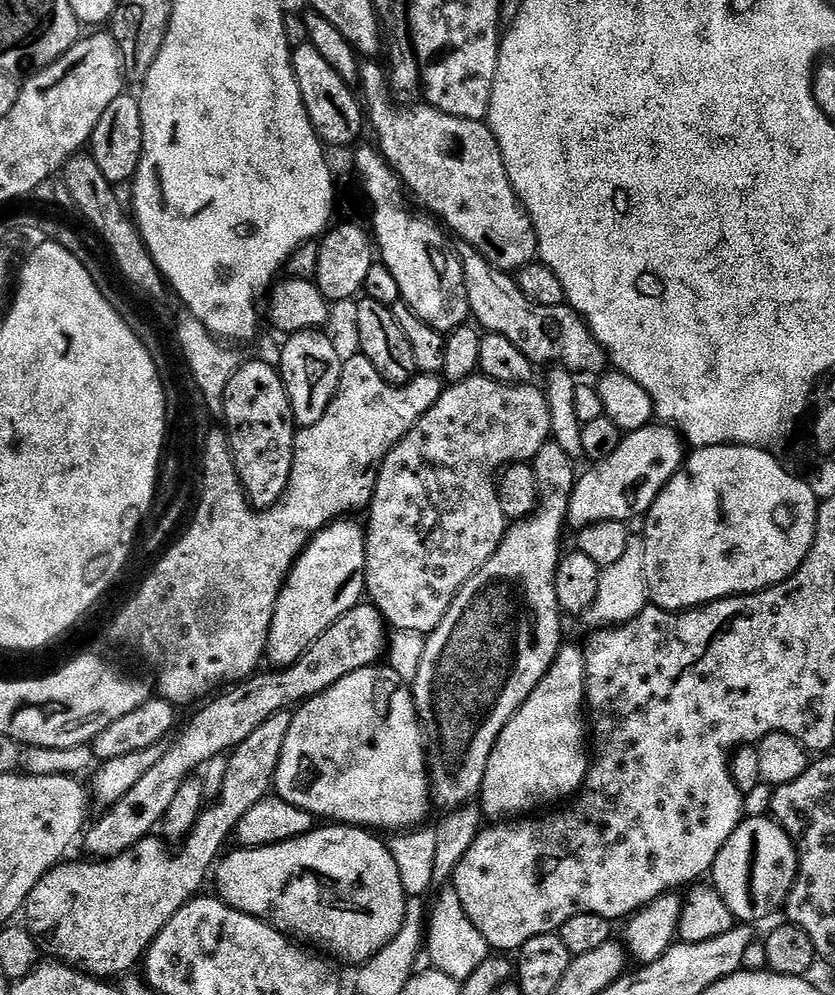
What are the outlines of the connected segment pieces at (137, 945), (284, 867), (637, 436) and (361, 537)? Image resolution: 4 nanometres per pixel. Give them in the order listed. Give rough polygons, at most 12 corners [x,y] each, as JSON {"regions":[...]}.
{"regions":[[[293,713],[227,757],[177,852],[159,835],[30,890],[45,957],[112,978],[197,895],[273,791]],[[333,823],[241,847],[219,899],[361,966],[402,930],[387,843]],[[664,426],[627,433],[568,497],[567,527],[647,514],[680,470]],[[337,518],[284,582],[266,656],[291,666],[361,603],[365,529]]]}

